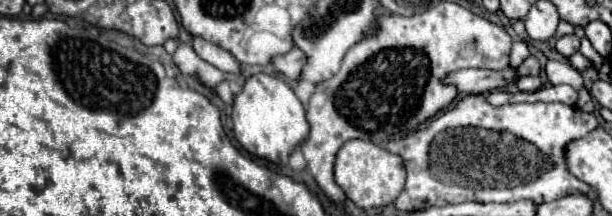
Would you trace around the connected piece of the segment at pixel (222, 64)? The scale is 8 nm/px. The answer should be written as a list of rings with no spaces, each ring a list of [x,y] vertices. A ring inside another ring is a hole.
[[[194,37],[192,47],[194,47],[194,51],[196,51],[204,61],[208,61],[208,63],[214,65],[214,67],[218,67],[220,71],[224,71],[224,73],[234,73],[234,75],[240,75],[240,73],[242,73],[240,63],[234,59],[234,55],[232,55],[230,51],[226,51],[226,49],[218,47],[218,45],[212,45],[212,43],[208,43],[208,41],[200,39],[200,37]]]

